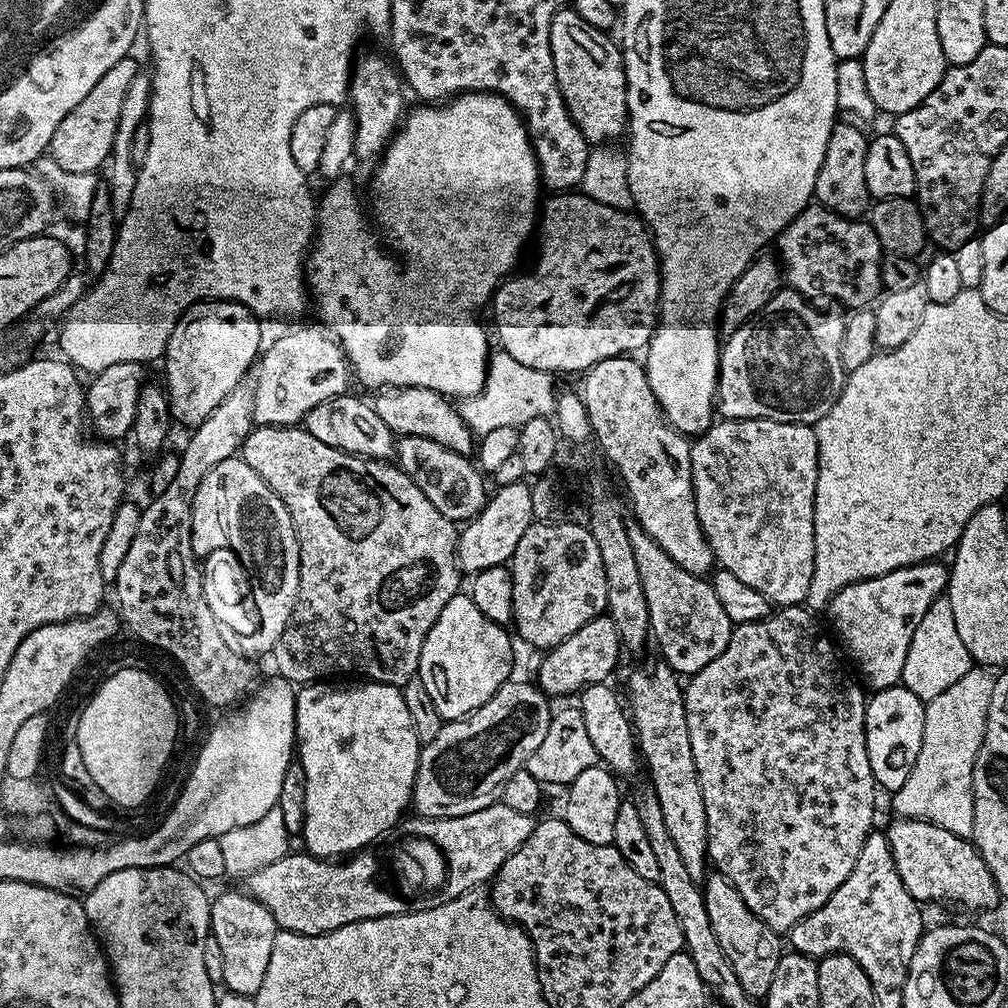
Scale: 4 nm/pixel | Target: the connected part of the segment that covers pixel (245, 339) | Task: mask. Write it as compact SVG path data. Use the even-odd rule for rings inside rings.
M201 300L199 304L193 304L180 315L166 342L166 350L162 357L162 384L168 397L168 411L175 423L177 420L180 424L195 426L206 422L206 418L210 418L210 413L219 406L222 398L226 398L226 394L230 394L230 390L240 380L245 379L262 351L260 324L258 317L237 300Z

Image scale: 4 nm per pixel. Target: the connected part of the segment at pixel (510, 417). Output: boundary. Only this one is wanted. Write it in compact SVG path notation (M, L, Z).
M496 350L488 361L488 377L484 379L483 392L461 399L458 407L466 426L470 426L477 437L490 434L490 430L496 430L498 426L519 428L521 424L530 422L530 418L551 417L555 413L558 387L552 380L555 380L553 373L522 366L522 362L510 358L510 354Z

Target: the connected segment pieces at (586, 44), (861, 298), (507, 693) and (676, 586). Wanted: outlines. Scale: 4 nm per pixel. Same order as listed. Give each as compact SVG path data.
M570 7L559 8L550 22L550 54L554 58L554 74L558 78L558 90L566 102L566 110L570 118L582 130L589 145L604 146L625 135L628 126L628 103L626 102L626 70L624 54L619 43L612 41L607 32L590 26L590 22L578 18L578 14Z
M803 208L778 237L778 259L787 283L805 294L821 292L845 304L848 310L869 307L881 295L882 249L867 219L847 220L828 208Z
M509 679L507 684L499 688L497 692L488 699L480 708L475 708L470 715L462 717L460 720L449 720L442 726L442 730L438 730L438 738L434 738L434 742L423 745L420 749L420 761L418 762L418 770L416 771L416 781L412 787L411 807L416 808L415 815L426 819L446 819L458 818L459 815L473 814L474 811L483 810L491 804L500 800L500 791L506 782L506 778L510 778L510 774L514 774L514 770L525 767L530 758L530 754L534 754L534 750L538 750L542 738L546 738L546 730L550 730L550 722L554 711L553 705L550 706L549 697L545 696L542 689L535 683L527 684L524 680Z
M632 522L628 524L630 534L630 546L634 546L634 558L638 562L638 574L642 574L642 590L646 590L646 606L650 610L651 635L654 637L654 644L660 647L663 663L669 664L672 671L681 677L690 678L702 666L707 666L709 662L714 662L722 650L730 642L730 634L733 630L733 622L726 618L726 610L722 610L718 598L714 594L711 583L703 576L690 574L690 570L682 570L670 554L666 554L650 534L646 534L639 524Z

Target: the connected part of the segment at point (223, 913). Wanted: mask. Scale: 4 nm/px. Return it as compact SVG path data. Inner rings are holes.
M244 890L224 892L217 900L215 897L211 905L210 934L218 938L218 947L222 949L223 987L234 995L254 998L266 979L266 966L270 966L270 954L274 950L278 931L274 914Z

